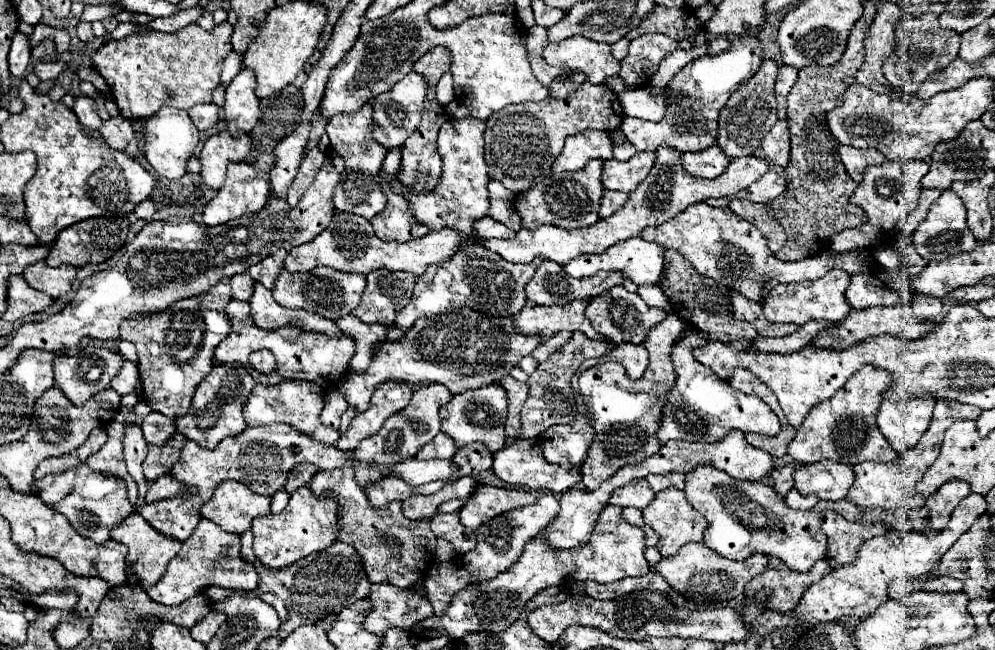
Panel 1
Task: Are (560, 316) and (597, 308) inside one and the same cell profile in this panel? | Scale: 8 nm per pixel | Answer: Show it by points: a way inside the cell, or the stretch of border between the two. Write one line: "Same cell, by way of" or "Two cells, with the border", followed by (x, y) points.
Two cells, with the border (589, 300), (585, 310), (587, 320), (601, 336), (613, 341), (613, 346)

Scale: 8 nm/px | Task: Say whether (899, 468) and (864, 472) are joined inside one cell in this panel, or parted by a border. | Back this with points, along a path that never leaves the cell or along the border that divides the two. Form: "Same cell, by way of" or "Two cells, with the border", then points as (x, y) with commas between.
Same cell, by way of (862, 478)

